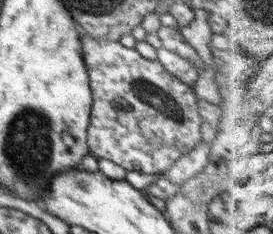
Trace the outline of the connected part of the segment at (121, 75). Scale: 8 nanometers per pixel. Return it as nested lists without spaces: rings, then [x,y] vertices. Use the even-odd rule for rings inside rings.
[[[80,26],[78,32],[93,96],[87,131],[90,153],[96,154],[100,159],[111,160],[127,171],[158,175],[201,143],[202,122],[197,104],[197,88],[189,87],[177,76],[171,75],[158,59],[146,60],[134,48],[122,46],[120,41],[95,39]]]

